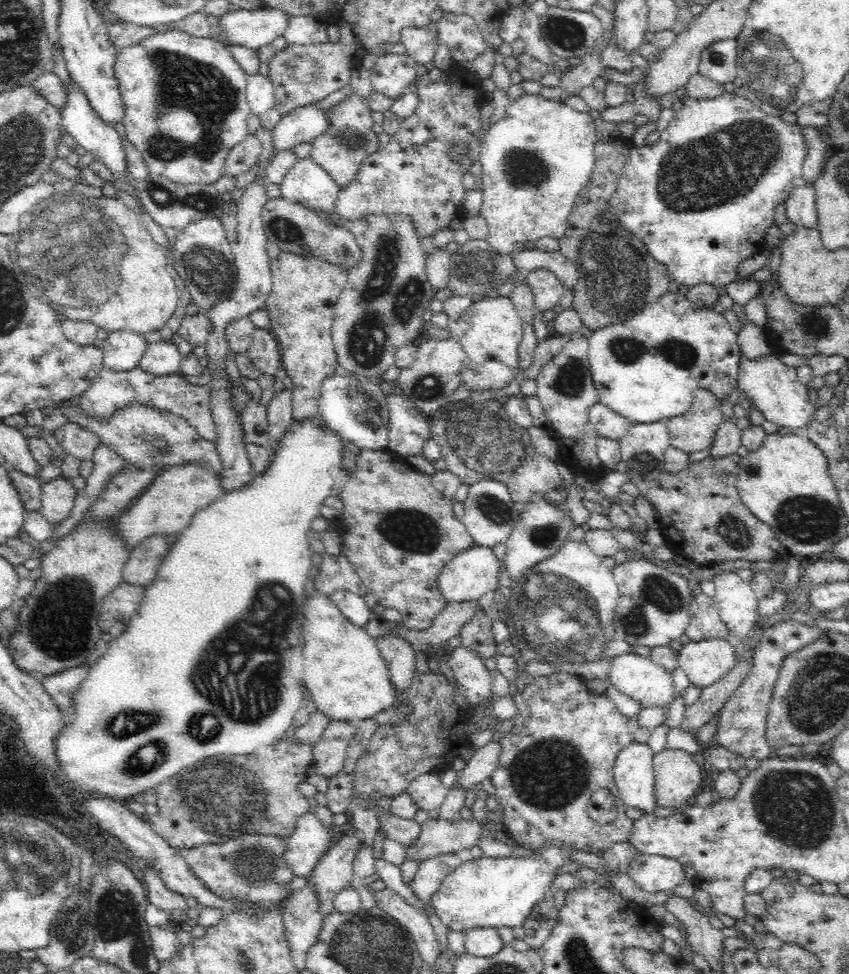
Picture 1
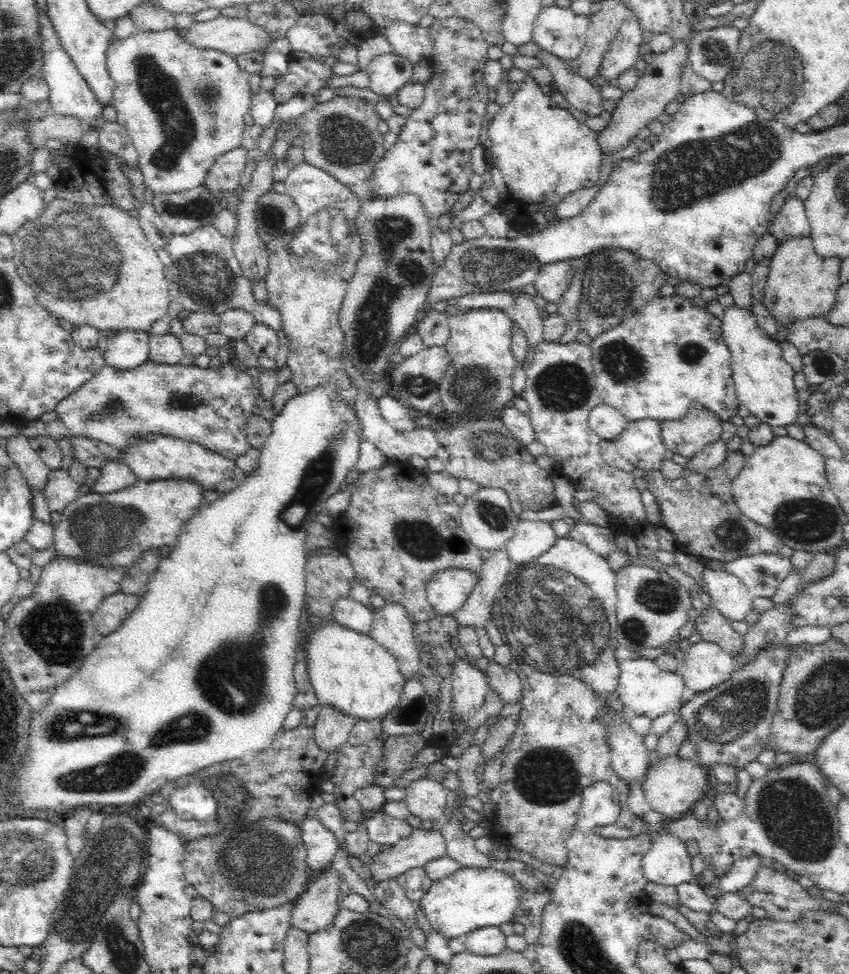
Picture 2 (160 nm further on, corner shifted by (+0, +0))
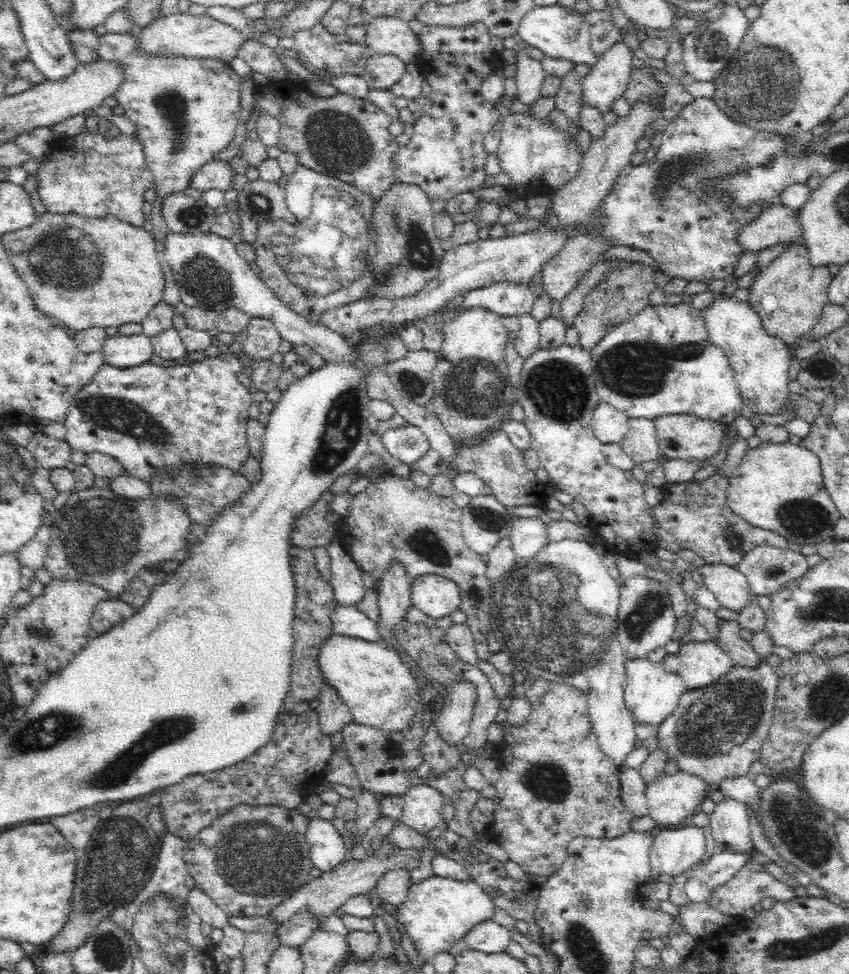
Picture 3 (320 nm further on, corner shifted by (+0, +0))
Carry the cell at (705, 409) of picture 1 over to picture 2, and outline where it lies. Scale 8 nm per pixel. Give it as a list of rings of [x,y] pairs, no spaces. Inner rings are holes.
[[[695,405],[678,421],[662,421],[661,439],[669,454],[690,458],[720,439],[721,422],[710,410]]]

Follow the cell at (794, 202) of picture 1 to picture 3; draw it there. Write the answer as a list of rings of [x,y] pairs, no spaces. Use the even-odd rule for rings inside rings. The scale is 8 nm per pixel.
[[[779,203],[764,207],[737,236],[742,252],[753,254],[790,240],[802,241],[798,212]]]

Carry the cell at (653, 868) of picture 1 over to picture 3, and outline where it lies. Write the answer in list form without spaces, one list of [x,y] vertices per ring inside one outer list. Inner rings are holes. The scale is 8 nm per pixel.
[[[696,819],[680,830],[657,829],[649,856],[652,876],[678,876],[688,871],[691,865],[700,862],[706,848],[704,825],[704,822]]]

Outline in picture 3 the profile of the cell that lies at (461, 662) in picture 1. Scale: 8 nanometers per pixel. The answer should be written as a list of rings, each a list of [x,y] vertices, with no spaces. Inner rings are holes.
[[[458,681],[446,688],[444,693],[447,694],[447,698],[443,706],[437,710],[433,723],[442,741],[450,746],[461,748],[464,737],[469,731],[470,718],[476,702],[476,689],[468,681]]]

